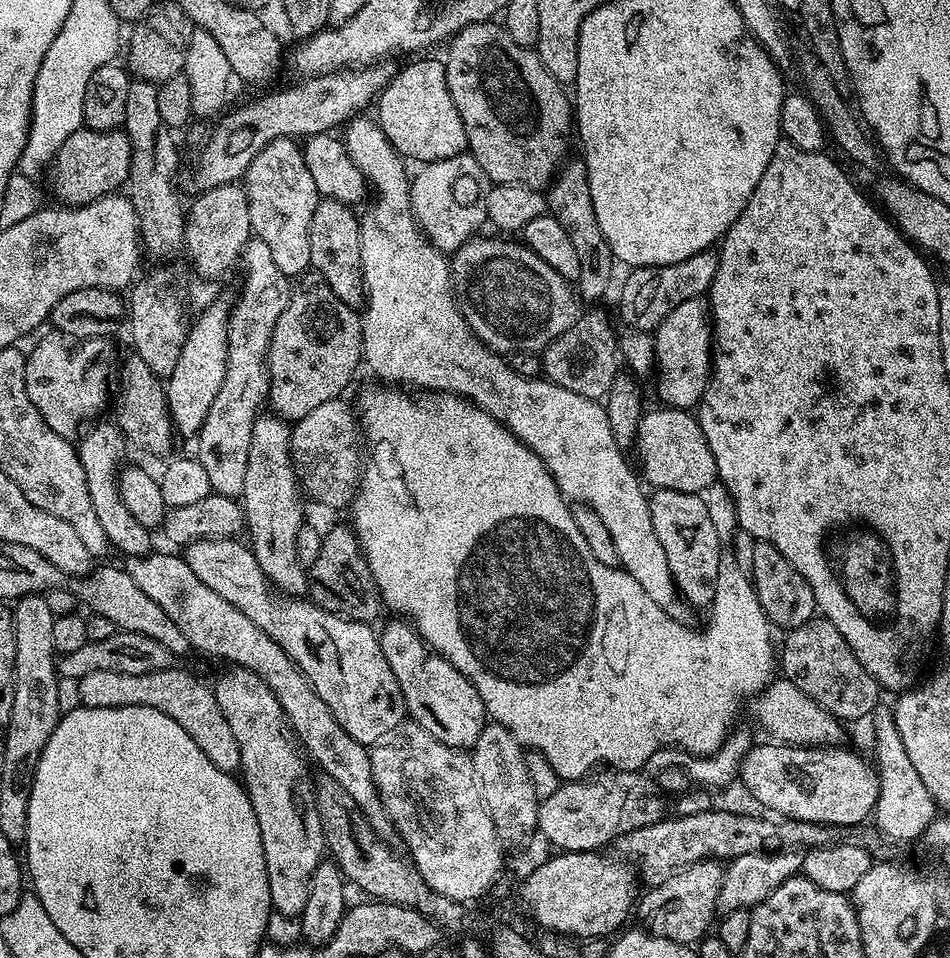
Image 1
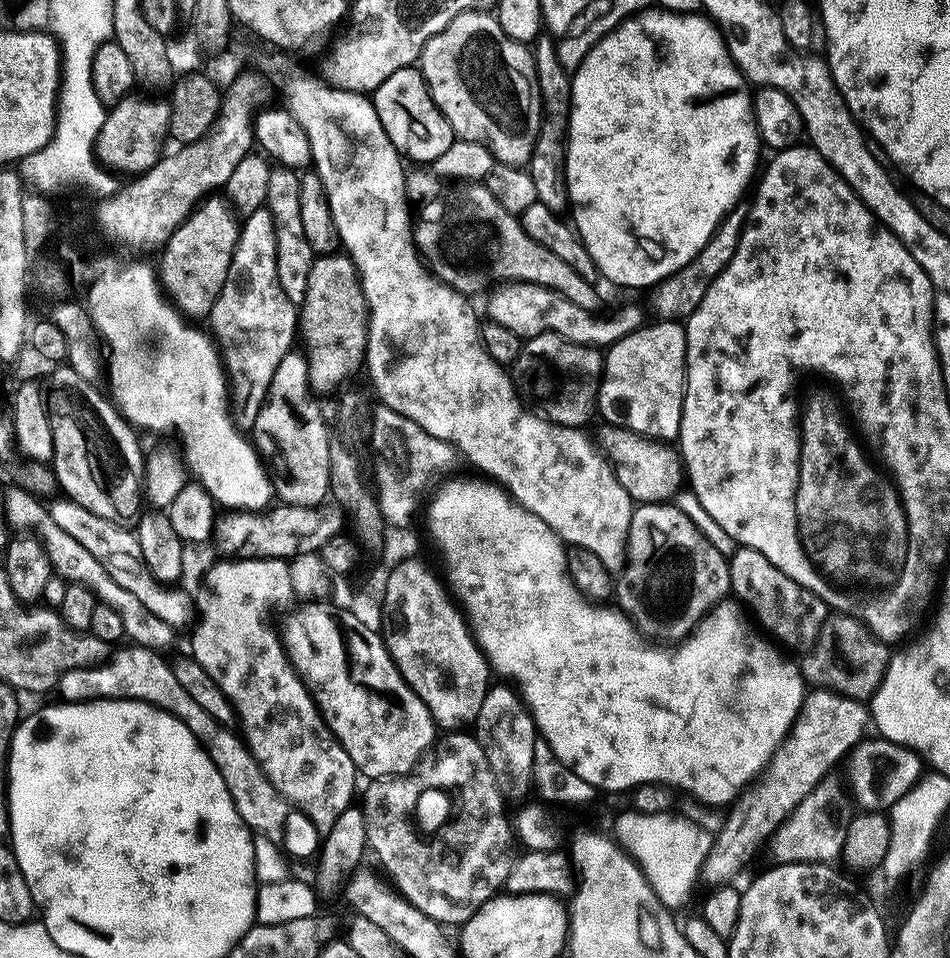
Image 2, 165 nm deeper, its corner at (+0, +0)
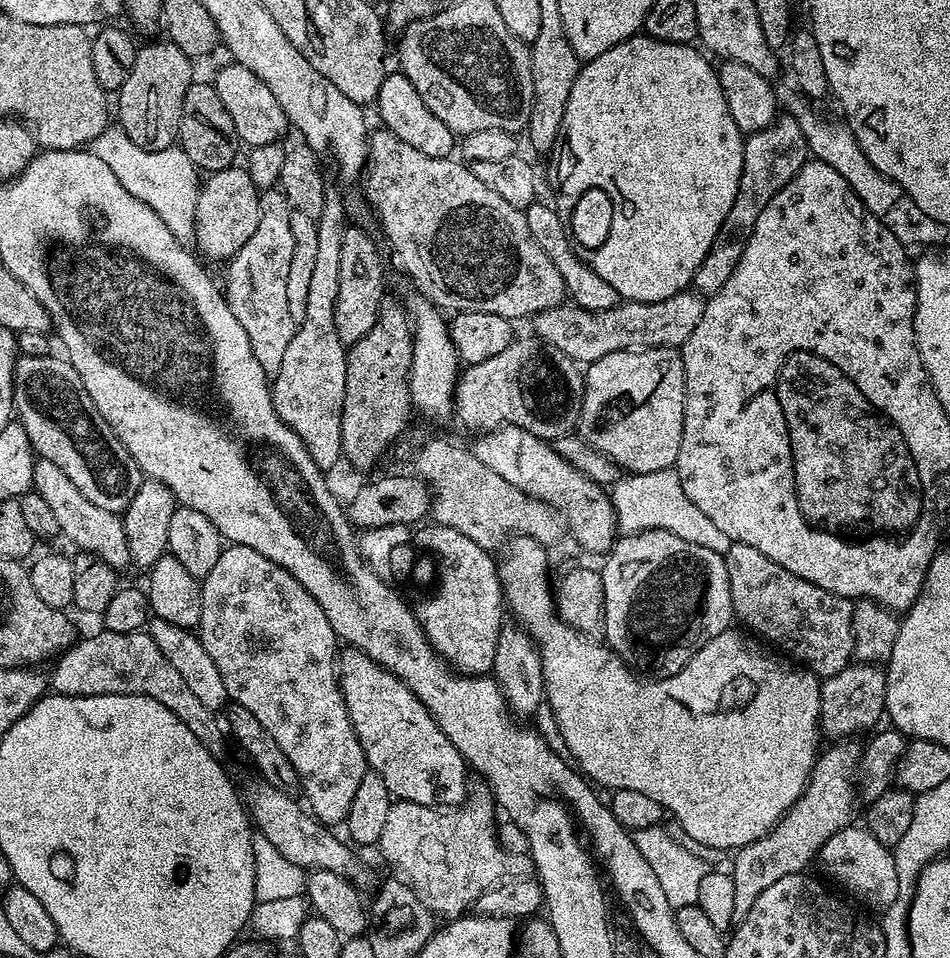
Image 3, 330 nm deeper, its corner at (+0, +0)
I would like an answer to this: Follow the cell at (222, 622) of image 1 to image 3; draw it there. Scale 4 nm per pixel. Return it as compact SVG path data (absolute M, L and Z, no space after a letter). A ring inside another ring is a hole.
M37 459L34 463L32 475L34 491L42 496L43 501L50 506L55 521L59 528L59 535L65 536L79 551L87 552L90 556L96 556L102 562L106 562L111 568L123 570L130 564L130 546L126 546L126 534L124 521L117 513L110 510L102 510L102 506L94 506L58 466L49 460Z

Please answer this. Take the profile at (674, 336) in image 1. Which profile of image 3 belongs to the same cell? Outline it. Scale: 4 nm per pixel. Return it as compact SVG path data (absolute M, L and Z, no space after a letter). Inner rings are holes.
M646 348L634 352L615 352L606 354L606 358L598 358L593 364L587 365L584 375L584 392L580 398L580 415L574 428L595 451L608 456L620 470L628 474L637 472L657 472L675 465L678 450L682 446L682 430L684 429L684 357L675 348Z

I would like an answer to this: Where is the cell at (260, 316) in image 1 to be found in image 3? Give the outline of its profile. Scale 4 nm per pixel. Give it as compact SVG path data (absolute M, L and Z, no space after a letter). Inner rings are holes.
M279 187L261 191L259 195L260 217L258 218L258 226L255 227L254 234L247 239L246 244L227 261L226 267L228 267L228 277L225 278L224 284L222 280L222 291L224 299L227 300L230 310L234 314L234 318L238 318L239 325L241 325L242 330L246 332L246 338L249 339L250 350L254 352L254 358L257 359L257 369L259 369L263 375L272 378L275 377L278 366L282 366L282 354L286 354L286 346L290 346L290 338L296 333L296 326L298 323L290 314L290 306L286 303L286 273L290 271L290 257L294 254L294 236L290 234L290 218L292 217L293 209L289 208L288 199L284 197L284 194L280 191Z

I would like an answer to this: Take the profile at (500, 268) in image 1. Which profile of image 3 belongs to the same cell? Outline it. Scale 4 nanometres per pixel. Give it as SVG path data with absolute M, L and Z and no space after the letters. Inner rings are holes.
M685 290L666 298L662 302L621 302L610 310L591 312L578 308L571 302L542 310L531 317L530 324L536 331L535 339L562 350L569 360L581 366L593 364L598 358L615 352L634 352L646 348L679 349L694 334L698 318L704 313L705 297L697 296L695 291Z

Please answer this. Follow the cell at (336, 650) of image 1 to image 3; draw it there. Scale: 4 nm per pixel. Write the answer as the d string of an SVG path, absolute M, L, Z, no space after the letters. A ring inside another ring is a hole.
M351 646L345 647L339 653L338 679L348 718L364 751L367 767L386 782L389 793L396 800L409 800L427 808L463 804L470 791L470 783L468 784L469 773L462 754L448 741L446 734L442 734L442 730L416 695L392 672Z

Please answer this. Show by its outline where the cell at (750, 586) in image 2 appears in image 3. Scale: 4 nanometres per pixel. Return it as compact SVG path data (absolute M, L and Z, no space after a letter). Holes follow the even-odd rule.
M729 543L723 557L730 578L732 615L745 624L749 633L757 632L752 634L761 641L769 640L785 652L785 657L793 656L788 658L821 678L838 674L838 670L853 663L856 639L852 629L853 601L849 597L835 596L822 586L806 582L806 578L798 578L786 566L766 558L762 550L754 550L754 546Z

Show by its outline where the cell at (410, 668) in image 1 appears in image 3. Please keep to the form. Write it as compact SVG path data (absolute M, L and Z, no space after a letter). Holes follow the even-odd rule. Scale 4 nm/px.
M435 522L421 523L415 529L414 544L432 551L429 553L438 569L436 593L414 608L424 639L457 673L465 676L491 673L502 627L502 581L497 563L492 562L493 553L478 546L474 538L466 538L458 530Z

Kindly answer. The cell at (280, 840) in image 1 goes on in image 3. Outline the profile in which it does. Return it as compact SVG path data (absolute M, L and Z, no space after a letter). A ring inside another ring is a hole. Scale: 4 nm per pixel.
M228 544L214 562L214 570L202 577L198 635L209 661L218 666L218 674L226 682L229 701L241 704L262 722L266 734L274 738L296 771L299 791L304 791L311 815L325 826L347 821L358 786L364 781L366 761L340 693L338 637L318 602L285 568L262 558L258 550Z

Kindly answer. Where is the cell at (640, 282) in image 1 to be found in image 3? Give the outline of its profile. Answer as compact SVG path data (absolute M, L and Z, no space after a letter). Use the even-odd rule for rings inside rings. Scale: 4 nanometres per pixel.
M789 114L777 115L766 130L751 133L745 139L742 154L742 178L738 182L738 194L734 194L734 206L730 206L730 214L726 214L726 222L718 230L710 250L706 250L706 258L694 270L691 287L697 296L710 297L718 294L726 282L730 282L730 274L734 274L734 266L742 259L742 250L746 250L746 242L750 242L750 234L754 234L754 222L758 222L758 214L766 210L766 202L798 174L798 170L809 159L806 138L795 117Z

